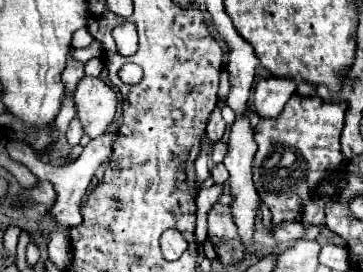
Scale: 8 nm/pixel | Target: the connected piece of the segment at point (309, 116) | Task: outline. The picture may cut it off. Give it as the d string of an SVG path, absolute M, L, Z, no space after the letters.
M317 92L303 100L295 94L275 120L261 120L255 126L259 148L253 158L253 180L261 202L271 210L275 226L301 222L309 228L325 220L325 204L335 196L317 194L317 186L347 166L339 144L345 110L345 102L321 102Z

